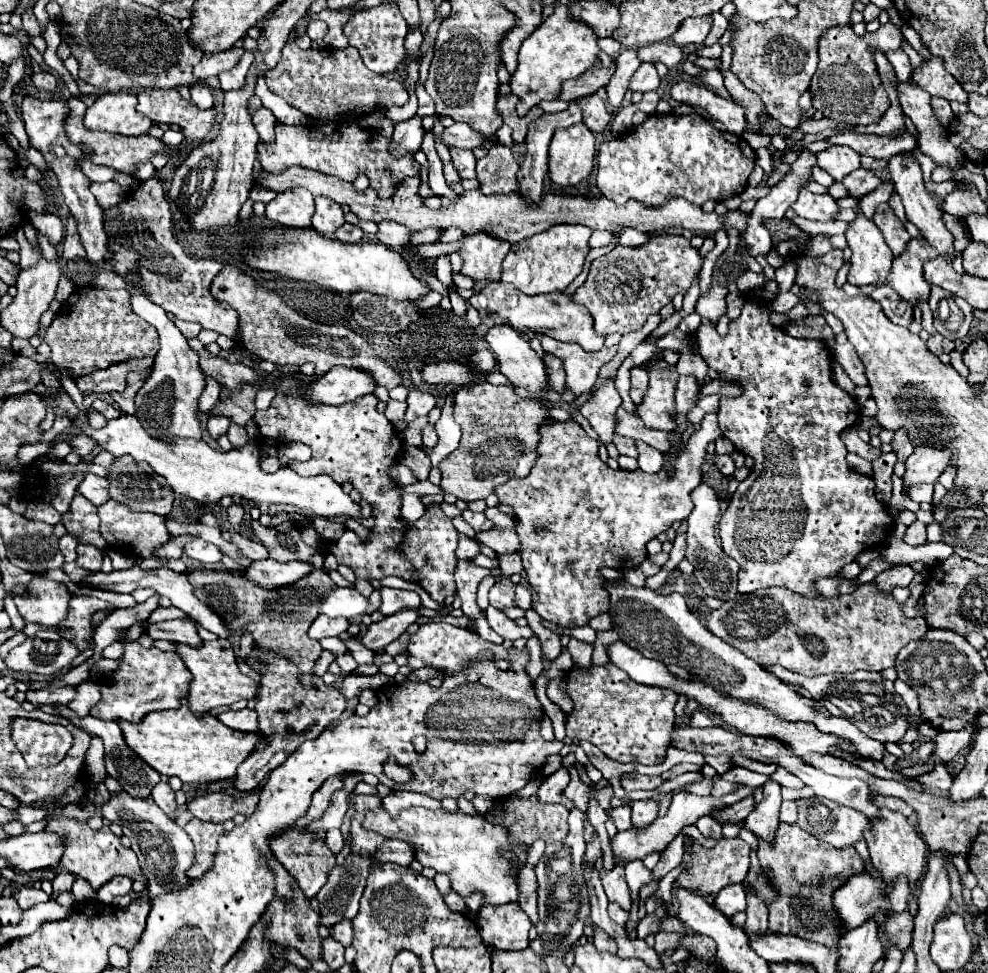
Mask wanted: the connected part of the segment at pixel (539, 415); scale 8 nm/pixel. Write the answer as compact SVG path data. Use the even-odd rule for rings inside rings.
M477 382L471 388L461 388L455 394L455 420L461 424L463 436L447 458L441 460L439 470L443 474L441 488L459 500L483 500L495 486L507 482L509 478L523 478L529 474L537 452L537 426L549 418L547 410L537 400L527 400L517 396L511 386L493 386L489 382ZM503 434L515 434L513 438L503 438Z

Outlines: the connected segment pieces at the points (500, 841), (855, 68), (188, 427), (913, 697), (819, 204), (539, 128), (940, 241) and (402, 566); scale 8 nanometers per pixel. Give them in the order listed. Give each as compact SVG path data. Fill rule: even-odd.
M443 808L405 810L397 818L391 818L385 810L377 810L365 816L363 826L385 838L397 838L413 844L417 850L415 858L423 866L435 868L439 874L447 874L451 888L461 898L479 892L483 894L481 906L503 906L507 902L519 900L519 872L527 862L529 846L511 842L509 830L505 830L505 826L491 824L479 814L469 816L463 812L447 812ZM503 850L511 852L517 860L505 858Z
M887 22L877 32L865 32L863 36L857 36L851 26L829 28L819 42L819 68L811 80L813 106L821 110L823 116L839 122L861 126L877 124L889 108L889 98L885 88L881 86L873 54L903 50L903 42L905 36L901 34L901 28L893 22Z
M131 272L125 274L123 280L131 288L131 308L137 312L143 320L147 320L151 326L157 328L159 332L159 342L161 348L155 356L155 364L151 368L149 378L141 386L141 390L135 396L135 406L137 406L137 420L143 424L145 430L149 430L151 436L157 440L173 442L177 438L195 438L201 440L201 424L197 418L197 406L199 398L205 390L205 376L199 366L199 354L187 344L187 338L179 332L179 328L167 318L167 312L157 306L139 284L139 274Z
M895 680L895 692L903 698L903 702L905 702L907 708L909 708L909 716L907 716L909 726L915 726L915 724L913 724L913 718L915 718L915 712L919 710L917 694L915 694L915 692L905 684L905 682L901 682L901 680Z
M799 190L793 210L801 218L807 218L807 220L831 222L831 220L835 220L835 214L839 212L839 204L829 194L813 194L809 190Z
M571 100L569 108L557 114L543 114L529 126L527 156L517 174L519 190L525 190L529 198L539 198L543 192L543 180L547 174L547 150L555 128L569 128L581 122L581 102Z
M897 154L889 160L889 172L891 172L891 178L895 182L895 190L897 194L903 198L903 206L905 206L905 214L907 214L907 220L913 222L921 236L927 240L927 244L931 248L935 248L939 252L939 256L943 256L947 260L947 264L953 264L955 260L955 248L953 248L953 234L947 230L947 226L943 224L943 210L941 210L941 204L943 204L943 198L935 196L935 194L927 194L925 190L925 184L923 184L923 172L921 172L921 166L915 162L913 154Z
M275 394L271 406L259 410L253 420L259 426L259 440L265 444L303 442L311 448L313 456L309 462L289 462L289 468L297 474L327 474L339 484L349 480L361 496L375 506L375 526L369 540L361 542L354 531L347 529L341 538L325 546L327 552L335 554L339 564L349 566L357 578L365 580L399 576L407 582L415 582L433 600L443 604L445 596L455 594L453 570L457 564L457 530L437 504L429 504L427 512L415 524L405 524L401 520L401 494L389 492L395 488L395 482L389 480L389 468L399 458L401 440L393 424L377 412L377 402L373 394L365 394L341 406L305 406L305 402L285 402L281 394Z

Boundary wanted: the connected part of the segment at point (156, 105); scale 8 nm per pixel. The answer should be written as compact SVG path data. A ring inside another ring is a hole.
M175 88L143 90L137 98L137 110L141 114L149 116L153 122L179 124L183 128L183 136L189 140L205 140L215 122L213 110L197 110L197 106L183 100Z

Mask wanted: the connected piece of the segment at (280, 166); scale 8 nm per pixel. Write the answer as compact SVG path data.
M277 124L275 130L275 144L265 146L259 142L257 154L263 170L267 172L281 172L291 166L301 166L309 170L317 170L321 174L329 174L335 178L341 178L345 182L355 182L359 174L365 174L371 182L371 188L377 190L381 198L393 196L397 186L411 176L419 176L421 166L413 160L411 154L405 154L401 158L395 158L389 150L391 138L383 136L379 130L363 130L357 124L345 124L339 126L337 132L331 136L325 136L323 132L311 128L311 126L285 126Z

